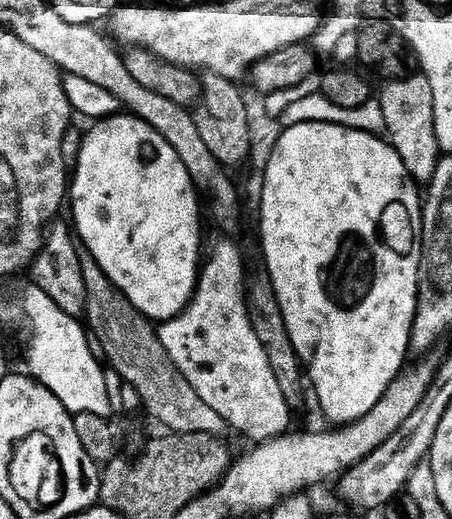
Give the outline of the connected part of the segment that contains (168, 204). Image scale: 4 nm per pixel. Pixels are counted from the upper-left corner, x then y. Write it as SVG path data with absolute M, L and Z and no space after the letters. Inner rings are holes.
M119 112L107 118L97 119L91 126L94 127L90 131L87 129L83 133L82 142L79 144L78 159L75 160L72 177L68 182L68 210L70 206L70 214L74 217L74 222L72 221L73 233L82 246L83 244L86 245L83 246L85 253L93 256L98 266L97 269L112 280L112 284L117 290L124 292L126 299L145 318L151 320L174 318L190 302L190 298L194 294L194 284L198 281L198 272L200 269L200 254L198 258L199 195L196 193L196 187L190 181L184 164L180 164L180 156L176 156L176 152L172 152L172 144L168 144L168 140L164 140L164 136L160 136L160 132L156 132L144 120L135 118L129 112Z

